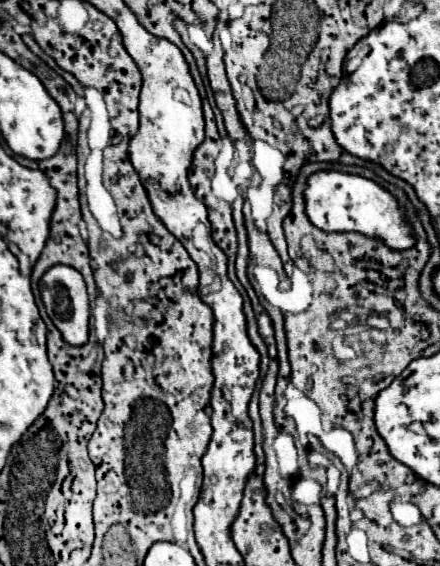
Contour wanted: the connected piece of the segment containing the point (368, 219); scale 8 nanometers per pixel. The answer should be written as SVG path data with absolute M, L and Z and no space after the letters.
M315 171L307 179L305 189L307 217L309 221L327 233L349 233L357 231L365 237L379 239L391 251L407 251L417 245L411 223L397 199L373 179L361 175L345 175L339 171Z

